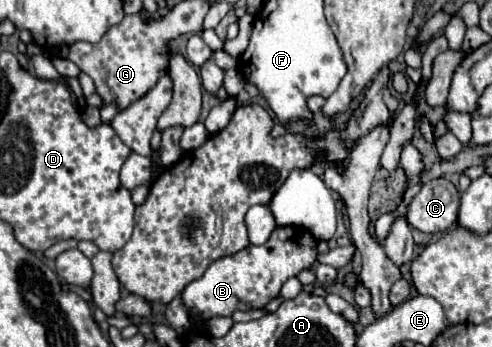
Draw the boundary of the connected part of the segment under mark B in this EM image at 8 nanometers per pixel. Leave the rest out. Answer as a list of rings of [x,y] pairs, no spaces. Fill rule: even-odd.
[[[278,227],[264,245],[248,245],[240,253],[220,257],[206,273],[192,281],[182,291],[182,299],[190,313],[198,313],[204,319],[224,315],[230,317],[236,309],[260,309],[272,301],[286,279],[296,277],[302,269],[310,269],[316,261],[316,239],[304,227]]]

